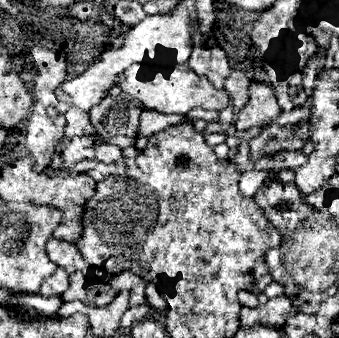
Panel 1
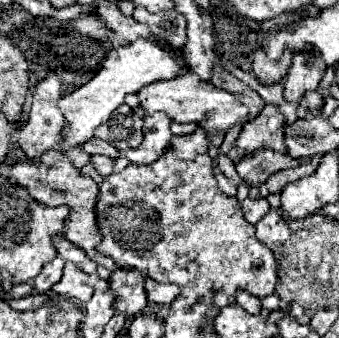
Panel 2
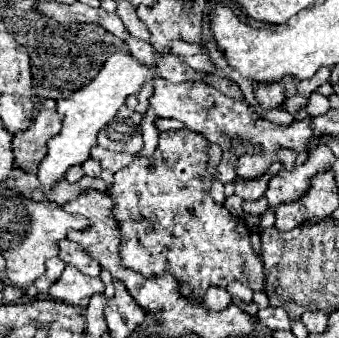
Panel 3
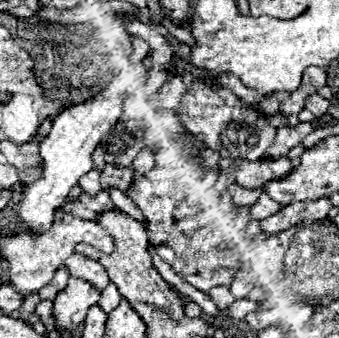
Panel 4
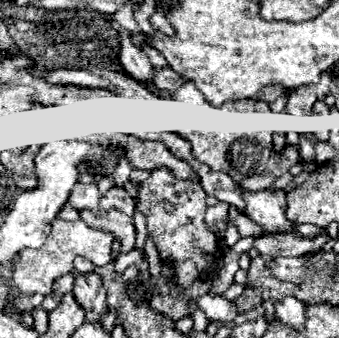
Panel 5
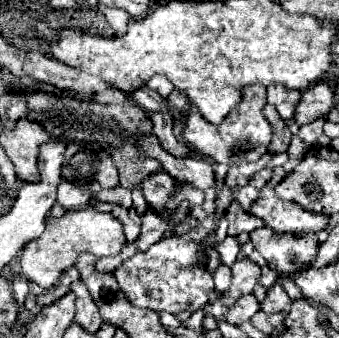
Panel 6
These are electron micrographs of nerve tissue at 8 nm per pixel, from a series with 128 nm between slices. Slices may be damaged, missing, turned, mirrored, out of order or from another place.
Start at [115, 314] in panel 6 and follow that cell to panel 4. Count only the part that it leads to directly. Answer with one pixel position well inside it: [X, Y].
[169, 330]

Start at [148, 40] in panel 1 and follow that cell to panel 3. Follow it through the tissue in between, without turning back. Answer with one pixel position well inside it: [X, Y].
[84, 114]

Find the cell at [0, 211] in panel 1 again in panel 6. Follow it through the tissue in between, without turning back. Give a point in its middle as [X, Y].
[82, 231]

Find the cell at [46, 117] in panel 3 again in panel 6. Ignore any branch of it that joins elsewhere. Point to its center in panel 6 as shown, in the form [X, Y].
[21, 144]

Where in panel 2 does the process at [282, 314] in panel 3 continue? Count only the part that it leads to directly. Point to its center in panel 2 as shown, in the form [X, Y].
[290, 329]

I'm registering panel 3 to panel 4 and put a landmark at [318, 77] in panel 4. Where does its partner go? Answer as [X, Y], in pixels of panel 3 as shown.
[321, 83]

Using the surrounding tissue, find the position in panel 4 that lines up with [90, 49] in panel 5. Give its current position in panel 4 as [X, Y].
[94, 64]

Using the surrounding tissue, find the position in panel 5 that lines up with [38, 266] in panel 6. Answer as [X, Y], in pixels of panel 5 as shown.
[38, 276]

